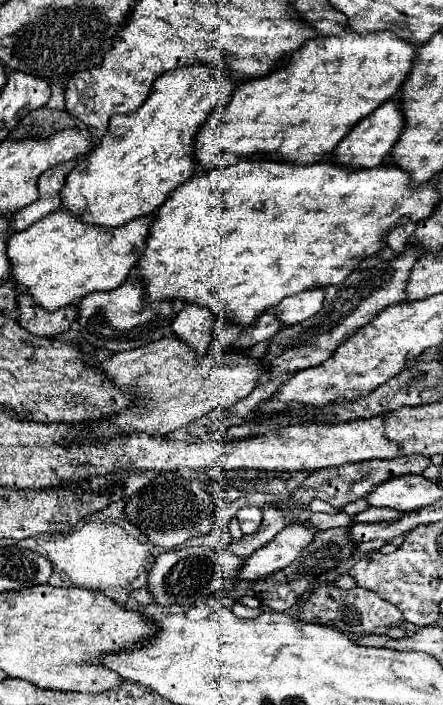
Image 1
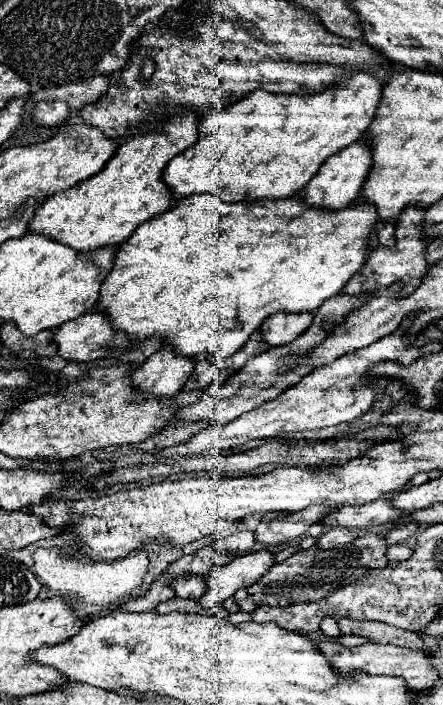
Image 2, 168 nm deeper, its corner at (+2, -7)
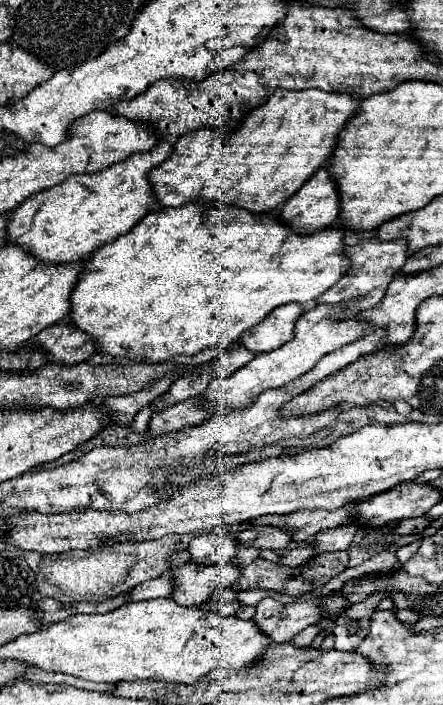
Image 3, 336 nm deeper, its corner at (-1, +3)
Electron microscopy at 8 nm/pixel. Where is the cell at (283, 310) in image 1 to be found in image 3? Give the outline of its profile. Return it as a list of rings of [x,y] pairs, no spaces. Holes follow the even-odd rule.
[[[288,303],[280,306],[280,310],[272,310],[264,322],[256,324],[252,330],[246,330],[240,338],[242,346],[260,354],[270,352],[288,342],[294,334],[296,320],[304,314],[304,308],[298,303]]]

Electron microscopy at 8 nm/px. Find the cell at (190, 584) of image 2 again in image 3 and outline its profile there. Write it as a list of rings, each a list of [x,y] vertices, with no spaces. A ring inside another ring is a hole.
[[[162,574],[160,578],[154,578],[136,586],[130,594],[130,600],[140,602],[140,600],[152,600],[152,598],[172,598],[172,592],[174,592],[172,574]]]

